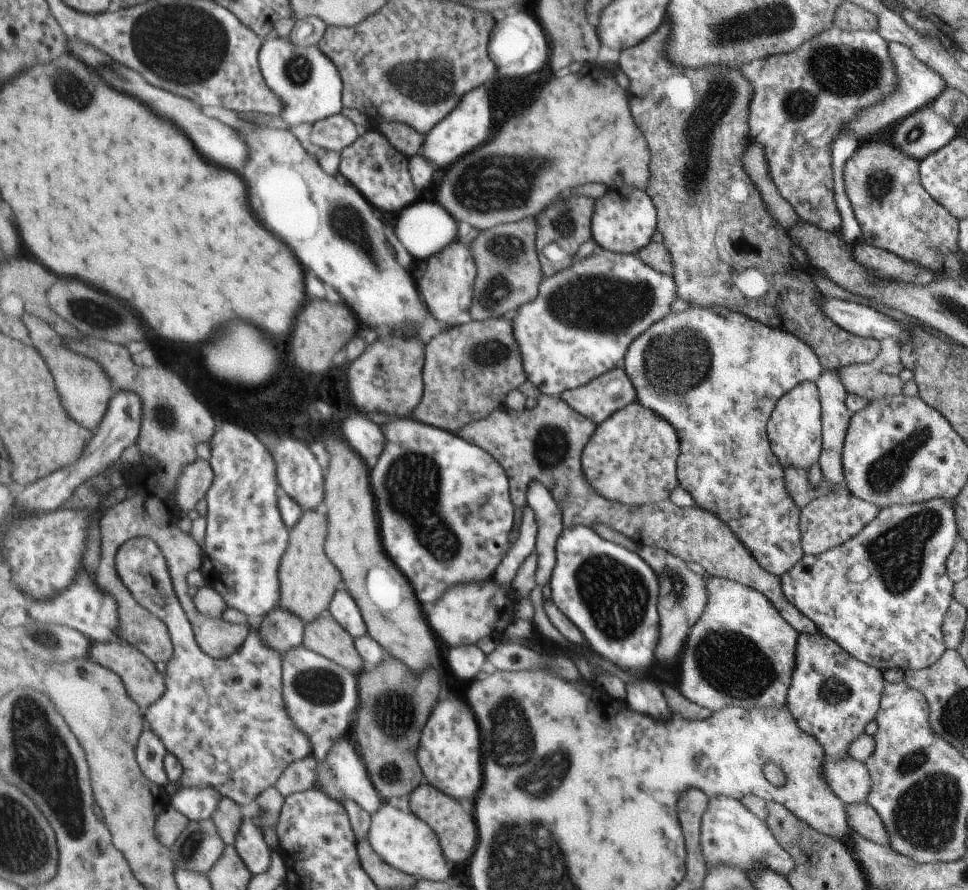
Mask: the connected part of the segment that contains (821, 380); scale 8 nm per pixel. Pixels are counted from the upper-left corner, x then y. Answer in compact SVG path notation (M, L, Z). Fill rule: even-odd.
M822 367L821 376L813 382L818 388L818 399L821 400L822 412L822 453L819 454L819 468L821 475L829 484L838 486L843 482L843 472L841 470L841 452L842 446L845 443L846 427L849 425L850 416L852 413L846 406L847 393L842 382L839 382L839 376L835 369L827 370Z

